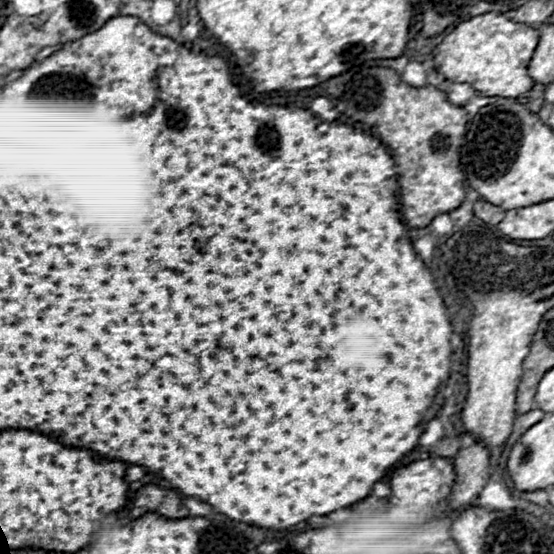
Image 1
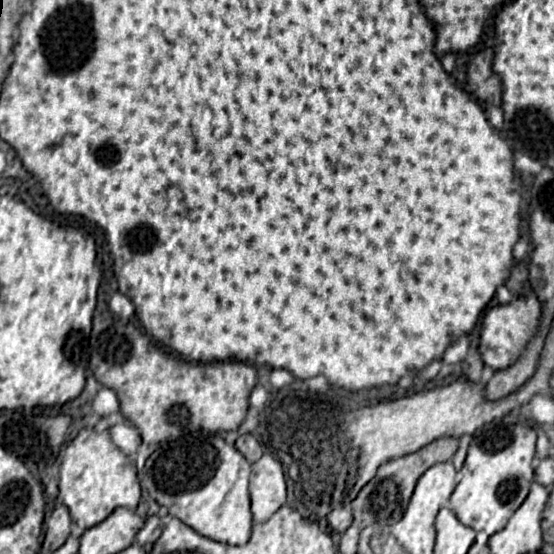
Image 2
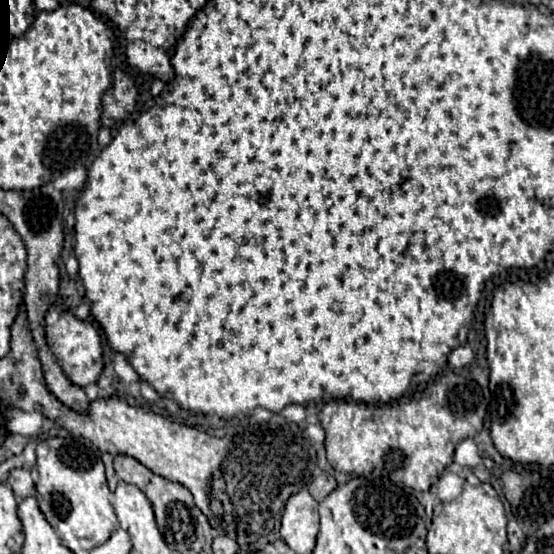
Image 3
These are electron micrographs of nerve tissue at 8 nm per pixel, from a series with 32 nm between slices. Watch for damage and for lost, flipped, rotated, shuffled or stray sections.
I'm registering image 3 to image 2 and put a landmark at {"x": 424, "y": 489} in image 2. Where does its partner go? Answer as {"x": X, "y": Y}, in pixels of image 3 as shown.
{"x": 143, "y": 512}

